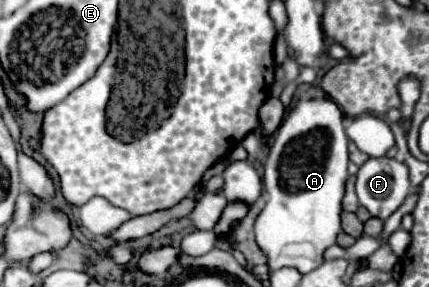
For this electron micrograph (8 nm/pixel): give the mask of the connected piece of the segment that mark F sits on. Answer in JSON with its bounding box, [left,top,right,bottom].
[357,158,409,220]

